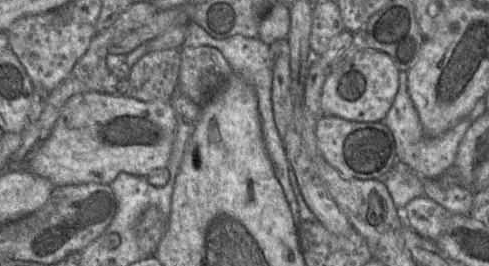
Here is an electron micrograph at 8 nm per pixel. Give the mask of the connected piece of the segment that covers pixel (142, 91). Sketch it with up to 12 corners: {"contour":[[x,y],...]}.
{"contour":[[179,50],[146,52],[130,68],[128,96],[170,101]]}

